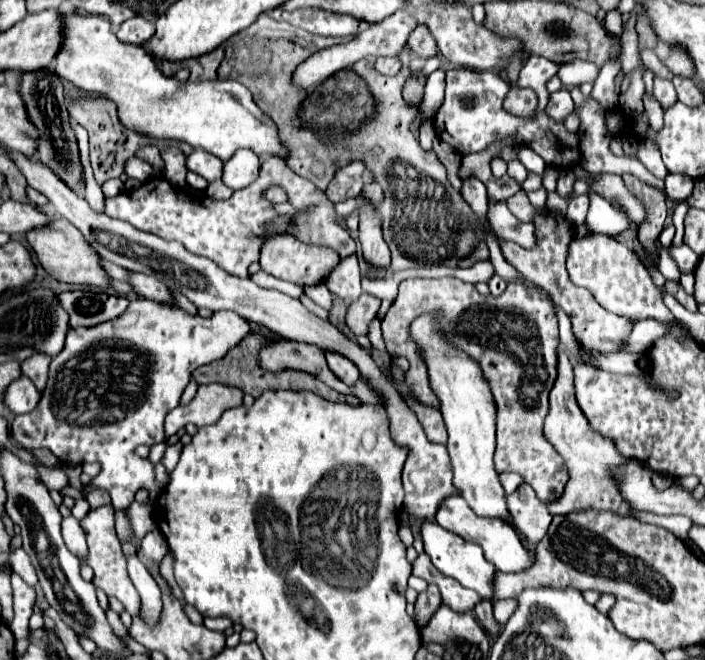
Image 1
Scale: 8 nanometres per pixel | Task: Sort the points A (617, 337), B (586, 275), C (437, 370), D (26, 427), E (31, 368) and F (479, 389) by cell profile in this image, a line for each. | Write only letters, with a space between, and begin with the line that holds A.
A
B
C F
D
E

